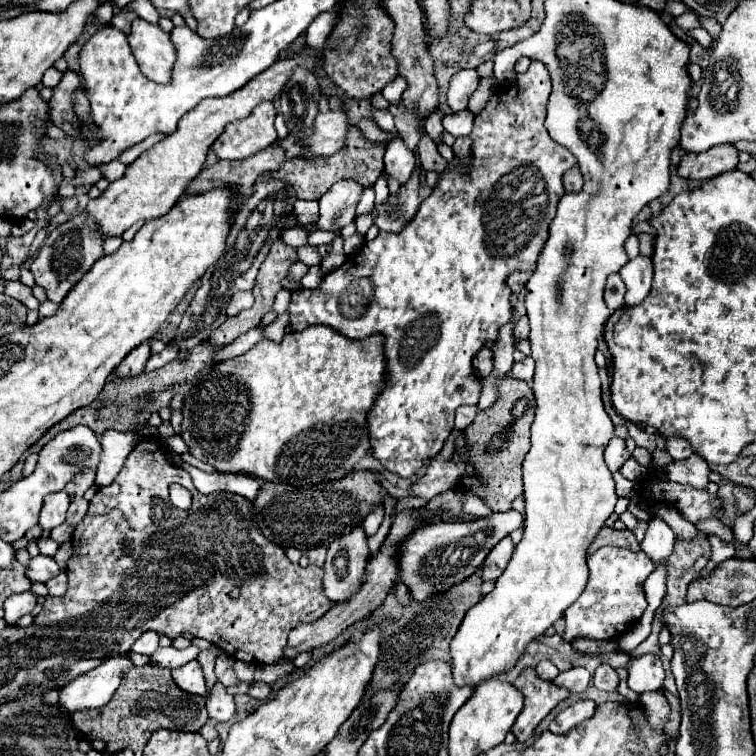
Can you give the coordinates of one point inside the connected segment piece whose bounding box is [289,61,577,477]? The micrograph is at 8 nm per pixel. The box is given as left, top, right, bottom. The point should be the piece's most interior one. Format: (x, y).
(437, 291)

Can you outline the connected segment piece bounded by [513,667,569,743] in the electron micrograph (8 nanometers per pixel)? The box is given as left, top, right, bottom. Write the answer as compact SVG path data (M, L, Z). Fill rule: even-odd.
M525 669L515 681L513 685L521 691L525 703L523 703L523 711L519 713L515 725L513 725L513 733L517 737L517 743L525 743L531 739L535 727L541 723L541 719L563 699L569 697L569 691L563 687L557 687L551 681L541 679L535 669Z

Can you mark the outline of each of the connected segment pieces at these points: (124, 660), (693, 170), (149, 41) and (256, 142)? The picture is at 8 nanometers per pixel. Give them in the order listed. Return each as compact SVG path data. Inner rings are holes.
M127 655L105 659L97 669L79 675L65 685L59 691L59 705L69 713L107 705L121 683L121 673L131 667L133 665Z
M716 145L713 149L707 149L703 153L687 153L683 155L677 175L683 179L711 179L724 172L736 168L738 161L738 151L733 145Z
M135 19L131 23L127 41L141 73L155 83L167 85L171 81L171 69L175 63L175 47L169 41L169 33L165 33L159 25Z
M265 101L253 109L245 119L233 121L225 127L221 137L213 143L213 151L219 159L245 159L277 141L277 129L273 125L277 107L273 101Z

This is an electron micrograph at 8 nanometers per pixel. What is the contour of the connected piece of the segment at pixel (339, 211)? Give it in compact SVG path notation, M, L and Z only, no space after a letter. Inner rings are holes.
M339 181L319 199L321 217L317 221L319 229L339 231L355 217L355 205L363 193L363 187L355 181Z

